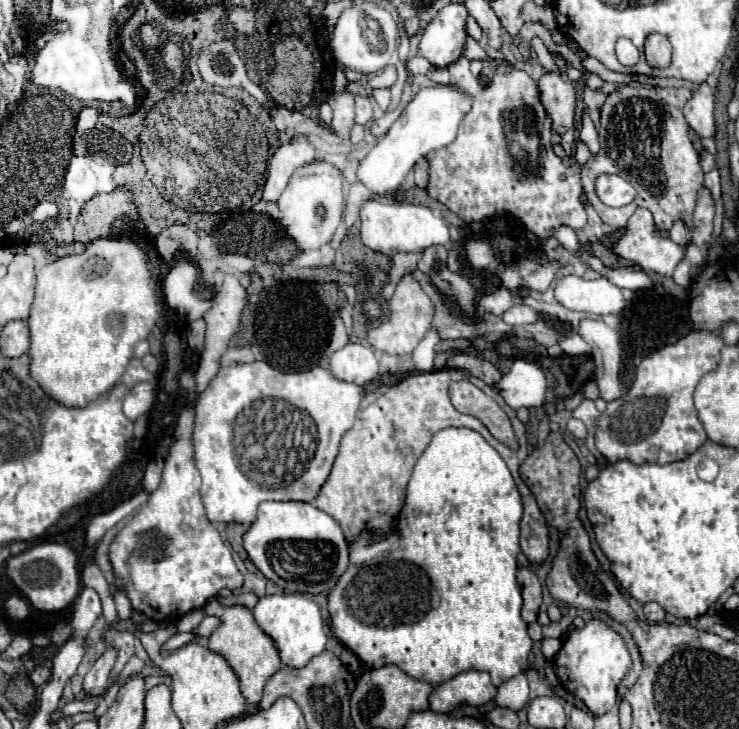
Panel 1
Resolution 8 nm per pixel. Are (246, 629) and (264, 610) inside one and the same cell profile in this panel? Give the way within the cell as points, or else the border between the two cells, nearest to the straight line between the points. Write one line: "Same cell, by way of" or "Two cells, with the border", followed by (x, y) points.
Two cells, with the border (252, 611), (258, 628), (274, 641), (283, 665)

